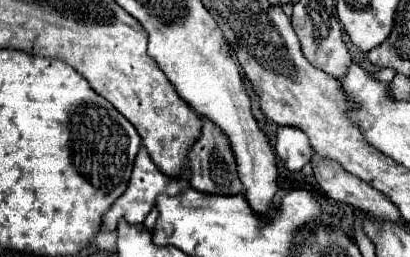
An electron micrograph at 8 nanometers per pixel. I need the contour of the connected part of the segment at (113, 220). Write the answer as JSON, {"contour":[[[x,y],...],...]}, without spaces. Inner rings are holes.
{"contour":[[[140,147],[138,157],[136,157],[136,165],[134,165],[134,171],[132,171],[132,177],[130,177],[130,185],[128,185],[128,189],[124,191],[124,195],[122,195],[120,199],[116,199],[116,203],[110,207],[110,211],[102,217],[102,231],[114,231],[120,219],[126,219],[126,221],[132,223],[132,225],[138,225],[138,223],[142,223],[142,221],[146,219],[146,215],[152,211],[156,195],[160,195],[160,193],[176,195],[176,193],[182,193],[182,191],[186,191],[186,189],[188,189],[188,183],[186,183],[182,177],[172,179],[172,177],[162,175],[162,171],[160,171],[160,169],[152,163],[152,159],[148,157],[146,149]]]}

